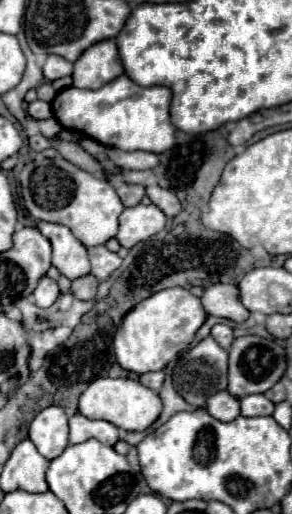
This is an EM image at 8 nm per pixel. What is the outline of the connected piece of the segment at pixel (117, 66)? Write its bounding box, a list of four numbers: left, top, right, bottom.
[73,40,123,88]

